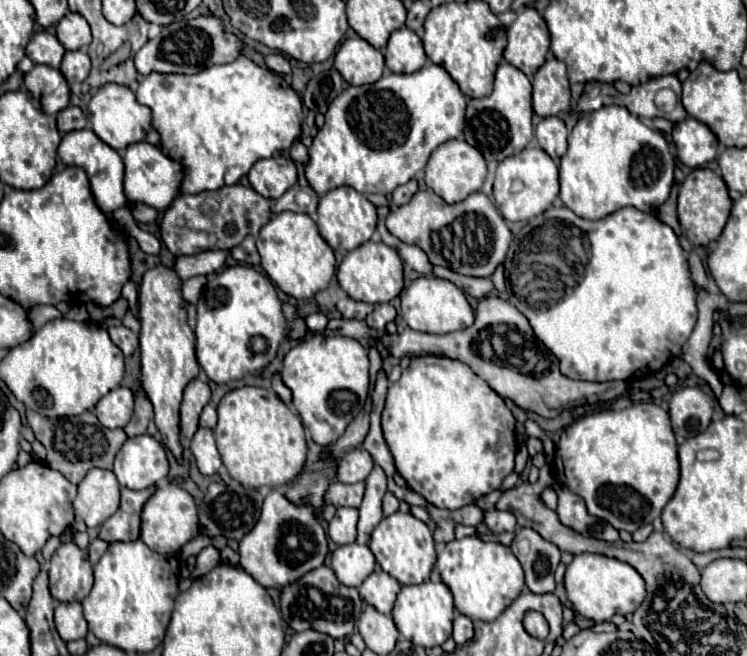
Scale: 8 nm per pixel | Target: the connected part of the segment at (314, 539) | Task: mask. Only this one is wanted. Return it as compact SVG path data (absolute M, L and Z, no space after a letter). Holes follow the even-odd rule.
M271 491L265 497L261 517L257 525L241 539L239 555L241 567L253 575L263 587L279 589L295 583L305 573L321 567L329 553L327 537L321 527L321 521L313 515L313 507L293 507L285 499L283 491ZM277 515L281 515L277 519Z

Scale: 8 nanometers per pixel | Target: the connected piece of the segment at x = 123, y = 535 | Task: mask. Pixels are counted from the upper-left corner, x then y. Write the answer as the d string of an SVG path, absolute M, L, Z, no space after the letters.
M155 485L145 491L121 489L121 507L113 513L99 529L99 539L107 543L115 541L137 541L141 527L141 509L145 501L155 493Z

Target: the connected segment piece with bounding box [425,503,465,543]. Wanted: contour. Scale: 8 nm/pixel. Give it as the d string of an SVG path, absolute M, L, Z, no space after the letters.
M427 503L427 513L429 517L435 521L435 531L433 531L433 537L435 541L453 541L455 539L455 525L465 525L465 507L461 509L439 509L435 505L429 505Z

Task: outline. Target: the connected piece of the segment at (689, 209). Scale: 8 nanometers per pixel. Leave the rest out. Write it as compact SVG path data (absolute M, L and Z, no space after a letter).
M695 169L691 175L687 175L679 189L677 211L681 229L685 237L691 241L691 245L709 245L721 235L731 211L731 197L727 193L725 181L711 169Z

